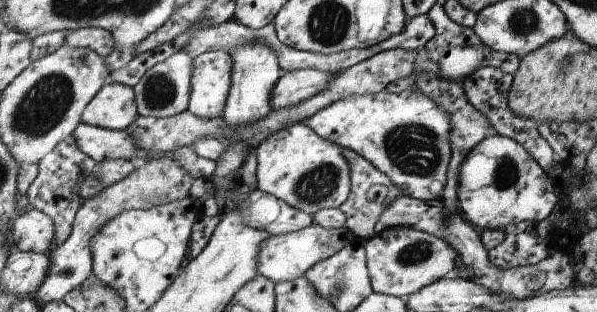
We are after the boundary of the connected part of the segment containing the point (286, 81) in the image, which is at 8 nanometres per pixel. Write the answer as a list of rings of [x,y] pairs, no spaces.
[[[317,69],[285,73],[273,89],[271,107],[274,110],[295,107],[321,93],[333,79],[335,79],[335,73],[325,73]]]

